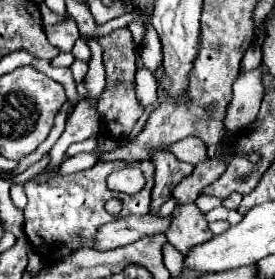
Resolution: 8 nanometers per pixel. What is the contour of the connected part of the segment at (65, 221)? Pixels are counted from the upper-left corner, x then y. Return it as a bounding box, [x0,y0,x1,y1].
[24,161,154,259]

